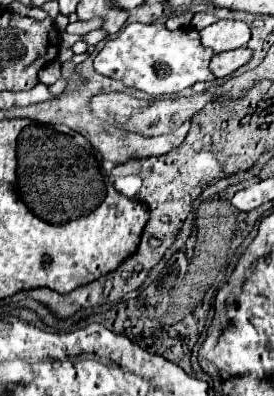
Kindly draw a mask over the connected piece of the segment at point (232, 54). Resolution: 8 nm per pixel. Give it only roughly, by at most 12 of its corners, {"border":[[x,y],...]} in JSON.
{"border":[[247,48],[213,54],[209,68],[217,78],[233,74],[251,58]]}

